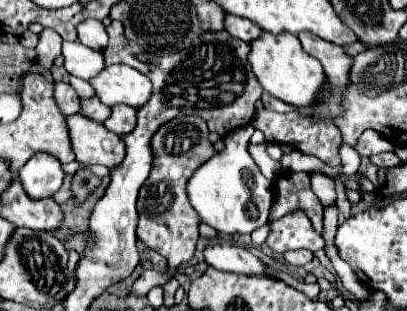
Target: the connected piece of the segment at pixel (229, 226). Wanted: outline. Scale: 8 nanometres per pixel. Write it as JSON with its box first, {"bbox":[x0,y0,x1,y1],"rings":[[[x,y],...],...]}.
{"bbox":[188,126,272,234],"rings":[[[254,126],[236,128],[224,136],[224,150],[206,160],[188,182],[188,198],[202,222],[210,224],[222,234],[252,234],[268,222],[272,206],[272,184],[256,168],[248,154],[248,142]]]}

